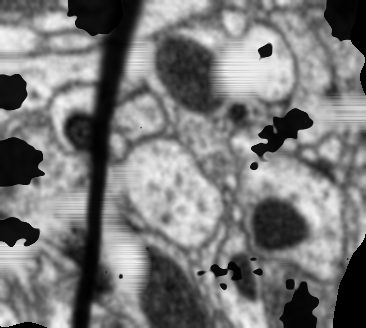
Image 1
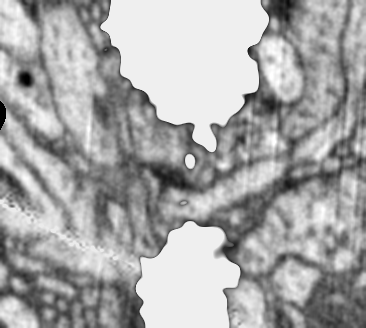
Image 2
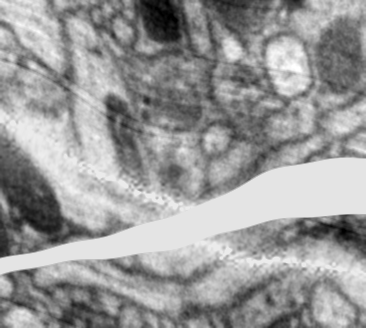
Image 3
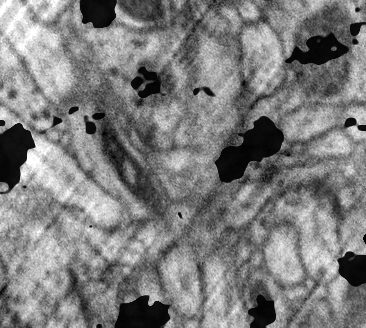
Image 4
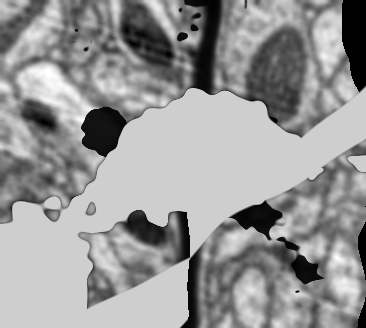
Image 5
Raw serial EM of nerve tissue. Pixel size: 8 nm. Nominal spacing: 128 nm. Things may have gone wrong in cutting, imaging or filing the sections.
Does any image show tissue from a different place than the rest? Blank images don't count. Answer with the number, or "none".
none

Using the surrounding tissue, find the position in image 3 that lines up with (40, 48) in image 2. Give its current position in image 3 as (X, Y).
(53, 34)

